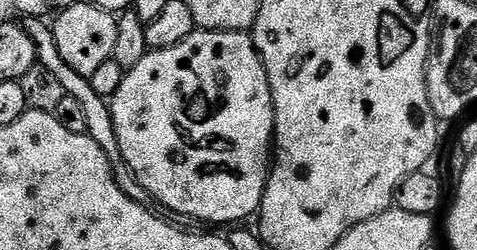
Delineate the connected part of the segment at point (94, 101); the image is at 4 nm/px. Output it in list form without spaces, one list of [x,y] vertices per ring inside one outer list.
[[[25,18],[22,22],[26,28],[26,32],[28,32],[30,38],[34,40],[37,63],[46,68],[48,72],[53,73],[58,81],[61,82],[65,95],[77,100],[78,104],[85,110],[87,134],[90,135],[96,144],[98,144],[102,152],[105,152],[107,160],[110,161],[111,171],[114,172],[114,178],[116,179],[119,188],[122,189],[122,192],[126,193],[126,196],[129,196],[135,203],[142,204],[147,210],[151,210],[153,213],[161,213],[163,211],[161,203],[151,196],[146,188],[143,188],[138,184],[137,178],[134,176],[132,170],[126,164],[125,158],[121,154],[117,133],[114,132],[111,105],[107,102],[107,99],[98,96],[97,92],[94,91],[94,88],[90,87],[88,78],[76,72],[74,68],[66,64],[65,60],[62,59],[62,54],[58,52],[57,42],[54,40],[52,26],[49,23],[46,23],[47,21],[41,18]]]

